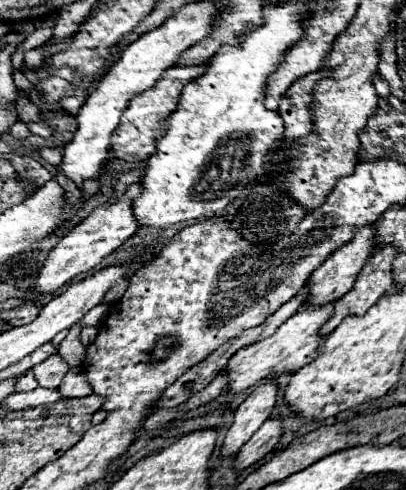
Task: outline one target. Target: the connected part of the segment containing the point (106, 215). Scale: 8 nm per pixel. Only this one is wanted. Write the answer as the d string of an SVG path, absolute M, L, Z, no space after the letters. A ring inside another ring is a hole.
M130 185L122 199L118 199L114 205L106 203L106 205L96 207L82 223L78 223L66 237L62 237L60 243L46 257L38 279L34 281L32 291L44 293L44 295L58 291L76 275L94 269L106 255L114 253L126 239L130 239L138 229L138 221L132 211L132 201L140 191L142 191L142 185Z

